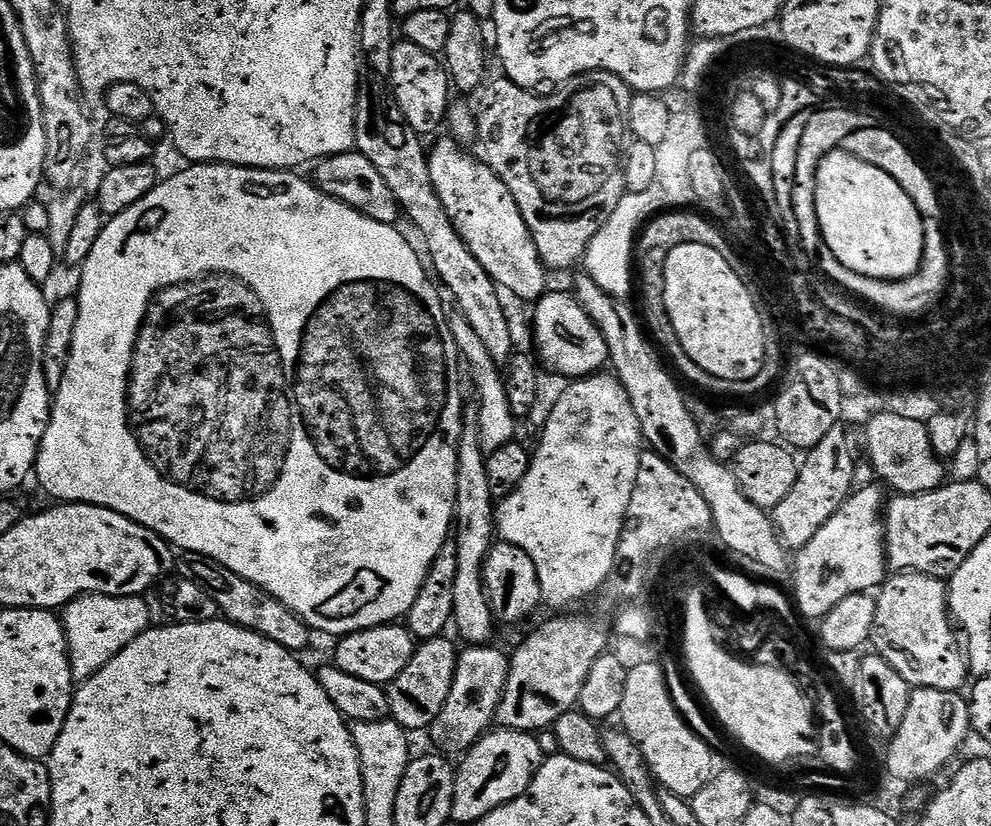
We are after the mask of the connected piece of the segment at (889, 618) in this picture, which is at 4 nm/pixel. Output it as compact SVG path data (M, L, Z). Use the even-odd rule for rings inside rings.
M921 572L889 575L880 585L875 602L871 651L886 658L906 683L913 689L933 688L943 692L960 692L963 684L969 683L968 658L948 611L948 585L941 577Z

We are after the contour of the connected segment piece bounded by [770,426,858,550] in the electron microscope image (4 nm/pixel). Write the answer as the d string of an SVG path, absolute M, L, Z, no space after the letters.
M840 426L833 428L822 442L806 452L790 494L786 494L786 498L782 498L782 502L771 509L772 525L780 541L789 550L806 547L810 538L814 538L814 534L818 534L818 530L822 530L822 526L826 526L826 522L836 516L836 512L853 493L852 483L858 456L852 453L852 444L843 430Z

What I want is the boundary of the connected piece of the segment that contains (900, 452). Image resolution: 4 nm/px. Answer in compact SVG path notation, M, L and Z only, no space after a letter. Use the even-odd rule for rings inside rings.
M878 413L870 418L863 432L864 440L868 443L866 459L877 477L893 488L893 493L913 496L934 490L945 483L946 464L934 446L930 446L927 424L897 414Z

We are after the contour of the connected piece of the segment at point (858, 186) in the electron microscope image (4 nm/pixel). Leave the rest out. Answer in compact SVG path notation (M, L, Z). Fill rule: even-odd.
M843 150L826 154L818 166L816 209L823 247L832 252L834 258L846 266L846 270L889 282L903 282L918 270L925 245L926 222L920 217L910 194L906 194L906 190L902 190L902 186L898 186L898 182L894 182L886 170L878 170L878 166L870 166L870 162L862 162L862 158L851 156Z

